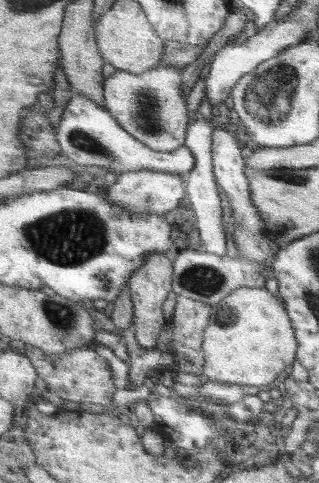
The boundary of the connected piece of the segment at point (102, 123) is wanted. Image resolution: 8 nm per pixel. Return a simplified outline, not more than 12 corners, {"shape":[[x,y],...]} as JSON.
{"shape":[[76,91],[58,139],[79,166],[189,176],[184,145],[156,151]]}

